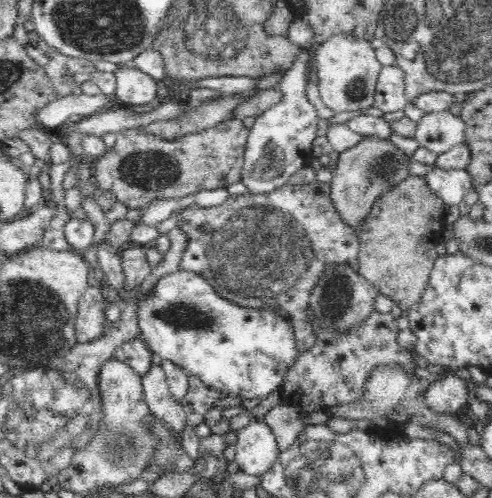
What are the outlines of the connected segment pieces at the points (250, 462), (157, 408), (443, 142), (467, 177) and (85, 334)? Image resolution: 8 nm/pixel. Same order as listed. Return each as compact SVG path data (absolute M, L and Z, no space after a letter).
M253 418L249 425L239 431L235 461L240 471L260 476L274 466L280 452L276 438L266 423Z
M152 365L142 376L145 401L149 404L151 413L160 418L166 429L174 435L181 435L187 424L187 416L181 402L172 399L166 371L161 365Z
M450 109L424 113L416 124L415 139L421 147L427 148L438 155L446 154L450 150L465 144L465 126L461 115L454 115Z
M434 167L434 170L430 171L425 178L430 191L442 198L446 206L460 208L464 198L476 188L474 181L472 181L472 176L466 169L441 170Z
M91 283L79 301L76 314L75 335L77 342L90 342L104 334L106 325L105 298L103 288Z

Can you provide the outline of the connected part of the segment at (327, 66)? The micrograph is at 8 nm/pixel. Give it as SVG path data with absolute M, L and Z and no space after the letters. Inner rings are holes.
M338 33L324 44L313 46L312 65L317 70L319 94L322 102L338 112L368 109L374 104L375 88L383 67L374 55L375 44L354 35Z

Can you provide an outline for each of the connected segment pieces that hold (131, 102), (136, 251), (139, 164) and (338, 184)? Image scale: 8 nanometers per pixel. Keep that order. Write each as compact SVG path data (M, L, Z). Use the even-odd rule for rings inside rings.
M135 65L120 66L114 76L117 82L114 98L123 106L148 109L160 100L159 81Z
M129 246L120 251L121 263L128 289L138 289L152 272L152 266L147 259L146 246Z
M234 118L171 141L145 132L145 126L116 134L115 146L93 161L93 183L101 192L112 192L129 210L141 210L156 200L182 200L202 190L227 189L230 184L242 182L250 128L246 128L240 119Z
M363 136L356 146L343 150L336 169L332 170L333 178L330 183L331 198L342 221L354 229L359 229L374 204L400 182L412 176L409 168L412 157L398 149L390 139L377 136Z

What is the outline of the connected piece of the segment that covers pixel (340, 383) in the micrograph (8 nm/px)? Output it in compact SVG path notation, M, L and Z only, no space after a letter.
M374 312L363 325L345 333L330 333L313 323L317 335L316 344L309 351L297 357L296 362L286 370L281 382L281 400L302 412L326 410L329 406L350 404L361 399L374 369L398 367L406 373L414 373L414 361L410 351L398 344L399 328L390 314Z

